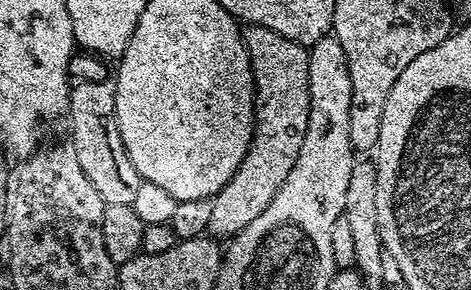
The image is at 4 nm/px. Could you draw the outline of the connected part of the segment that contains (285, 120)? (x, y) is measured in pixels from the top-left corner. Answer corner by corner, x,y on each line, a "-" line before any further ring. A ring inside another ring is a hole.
248,25
243,28
243,33
254,88
252,140
234,177
230,177
230,181
226,181
220,192
211,198
208,231
220,241
231,240
233,235
242,233
242,229
246,229
246,225
274,201
274,193
282,189
282,181
286,181
290,169
294,169
294,161
298,161
302,137
306,137
306,121
310,117
308,47
265,27

